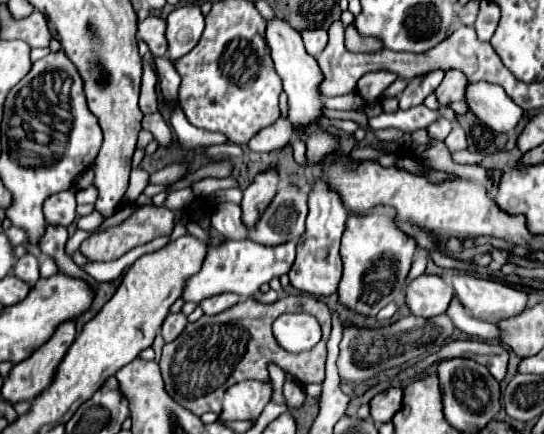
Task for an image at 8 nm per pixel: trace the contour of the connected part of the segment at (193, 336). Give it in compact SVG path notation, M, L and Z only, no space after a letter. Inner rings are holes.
M307 294L297 296L283 296L275 304L261 304L255 298L247 298L243 302L237 302L233 308L227 308L227 312L215 314L215 316L201 316L197 322L187 324L183 334L163 346L161 356L161 374L165 380L167 394L193 412L195 416L201 416L205 412L221 412L221 398L223 392L241 382L241 380L269 380L267 364L275 362L283 370L291 372L299 382L303 384L323 384L325 378L325 360L327 360L327 340L332 329L332 319L329 308L323 300ZM311 310L311 314L317 318L321 330L322 339L315 348L307 354L289 354L285 352L277 340L273 338L271 324L277 316L285 312L305 312Z

